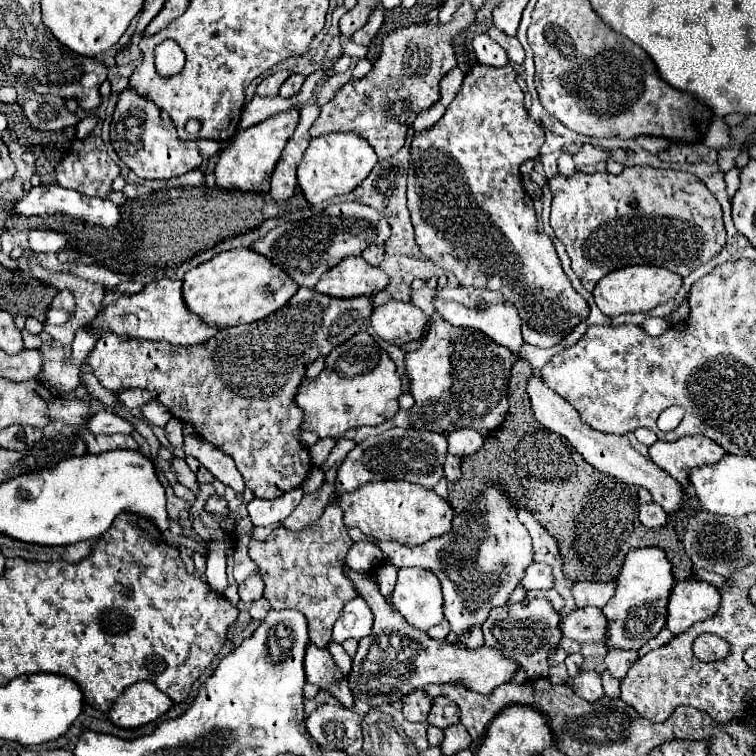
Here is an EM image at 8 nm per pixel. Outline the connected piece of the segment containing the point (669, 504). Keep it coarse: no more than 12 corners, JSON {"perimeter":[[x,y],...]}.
{"perimeter":[[532,375],[526,393],[538,423],[586,463],[646,487],[674,513],[688,495],[626,437],[580,421],[578,411]]}

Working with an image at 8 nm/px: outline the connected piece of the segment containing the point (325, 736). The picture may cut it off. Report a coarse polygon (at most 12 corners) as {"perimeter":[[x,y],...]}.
{"perimeter":[[320,705],[306,727],[314,741],[344,751],[362,737],[360,717]]}

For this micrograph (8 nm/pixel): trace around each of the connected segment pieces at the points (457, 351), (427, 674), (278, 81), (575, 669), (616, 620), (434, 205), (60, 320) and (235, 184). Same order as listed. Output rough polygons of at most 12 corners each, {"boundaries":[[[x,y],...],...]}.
{"boundaries":[[[444,319],[406,353],[416,429],[494,431],[512,351]],[[352,569],[374,613],[350,687],[378,707],[430,683],[490,695],[520,665],[428,637]],[[290,71],[268,75],[256,89],[260,97],[278,95],[280,85]],[[580,653],[566,657],[568,675],[576,677],[584,657]],[[632,549],[604,605],[608,649],[638,651],[666,623],[672,565]],[[474,63],[412,139],[416,243],[524,341],[590,309],[522,187],[544,131]],[[50,309],[46,323],[64,325],[70,311]],[[300,107],[238,131],[216,185],[268,193]]]}

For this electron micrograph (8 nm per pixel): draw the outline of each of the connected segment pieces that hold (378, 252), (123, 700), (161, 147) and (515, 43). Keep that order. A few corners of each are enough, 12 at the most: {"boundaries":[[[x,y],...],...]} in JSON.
{"boundaries":[[[368,247],[362,257],[370,265],[380,265],[384,247]],[[140,681],[116,699],[108,717],[136,729],[158,719],[172,699]],[[134,89],[120,93],[110,141],[140,179],[184,175],[220,151],[182,141]],[[496,27],[488,29],[490,39],[504,47],[510,61],[524,63],[524,49],[518,37],[508,37]]]}

